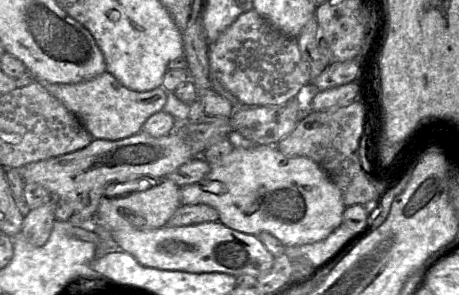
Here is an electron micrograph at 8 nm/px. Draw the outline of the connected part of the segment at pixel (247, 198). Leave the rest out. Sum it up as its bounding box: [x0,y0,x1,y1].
[180,145,346,246]

